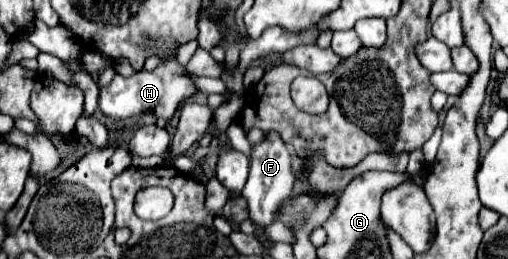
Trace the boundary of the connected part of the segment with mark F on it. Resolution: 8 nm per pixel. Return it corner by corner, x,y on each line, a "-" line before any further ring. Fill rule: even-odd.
264,132
264,140
252,146
250,152
250,176
244,186
242,196
248,202
248,218
258,226
270,226
274,222
274,214
282,208
282,204
290,198
294,184
292,174
292,152
276,136
276,132

